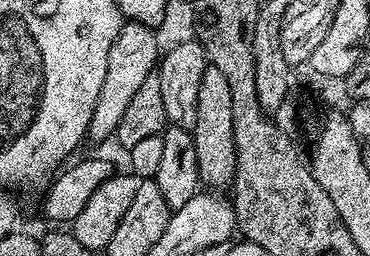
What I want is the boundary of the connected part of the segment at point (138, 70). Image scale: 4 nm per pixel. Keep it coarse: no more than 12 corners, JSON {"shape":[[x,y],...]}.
{"shape":[[128,20],[109,47],[87,128],[114,138],[129,99],[157,69],[156,30]]}

